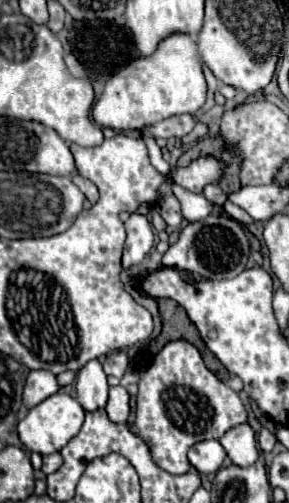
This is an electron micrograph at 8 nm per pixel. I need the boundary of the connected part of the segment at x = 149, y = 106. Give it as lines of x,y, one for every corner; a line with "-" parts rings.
172,34
160,42
152,56
136,58
126,68
116,72
96,100
92,118
102,128
112,130
142,130
150,124
166,120
174,114
196,114
206,100
206,80
198,56
198,46
192,36

